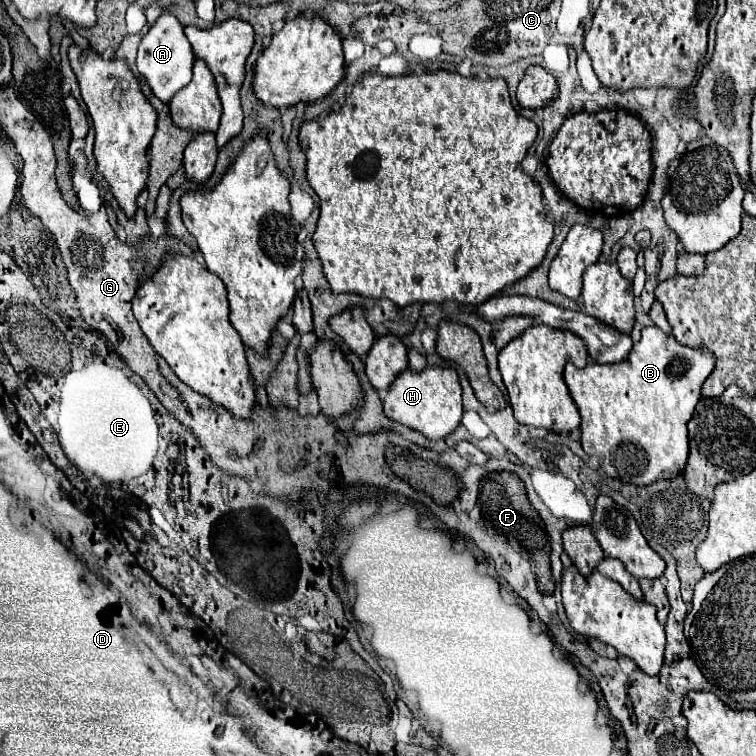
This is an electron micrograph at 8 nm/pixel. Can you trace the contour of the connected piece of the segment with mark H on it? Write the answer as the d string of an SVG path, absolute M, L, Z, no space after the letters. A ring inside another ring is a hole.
M409 368L403 370L385 396L383 412L391 422L417 430L427 440L437 442L447 438L461 424L463 416L461 386L457 372L451 368L425 368L421 372L413 372Z

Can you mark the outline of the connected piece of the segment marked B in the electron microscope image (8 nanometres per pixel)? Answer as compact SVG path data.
M647 326L641 332L641 340L631 348L629 356L615 364L587 364L585 368L565 366L565 384L581 414L581 444L587 456L597 456L601 470L629 484L651 484L655 480L675 478L683 472L689 442L687 422L699 402L699 390L703 380L713 370L713 358L707 350L695 350L681 346L673 336L663 334L657 326Z

